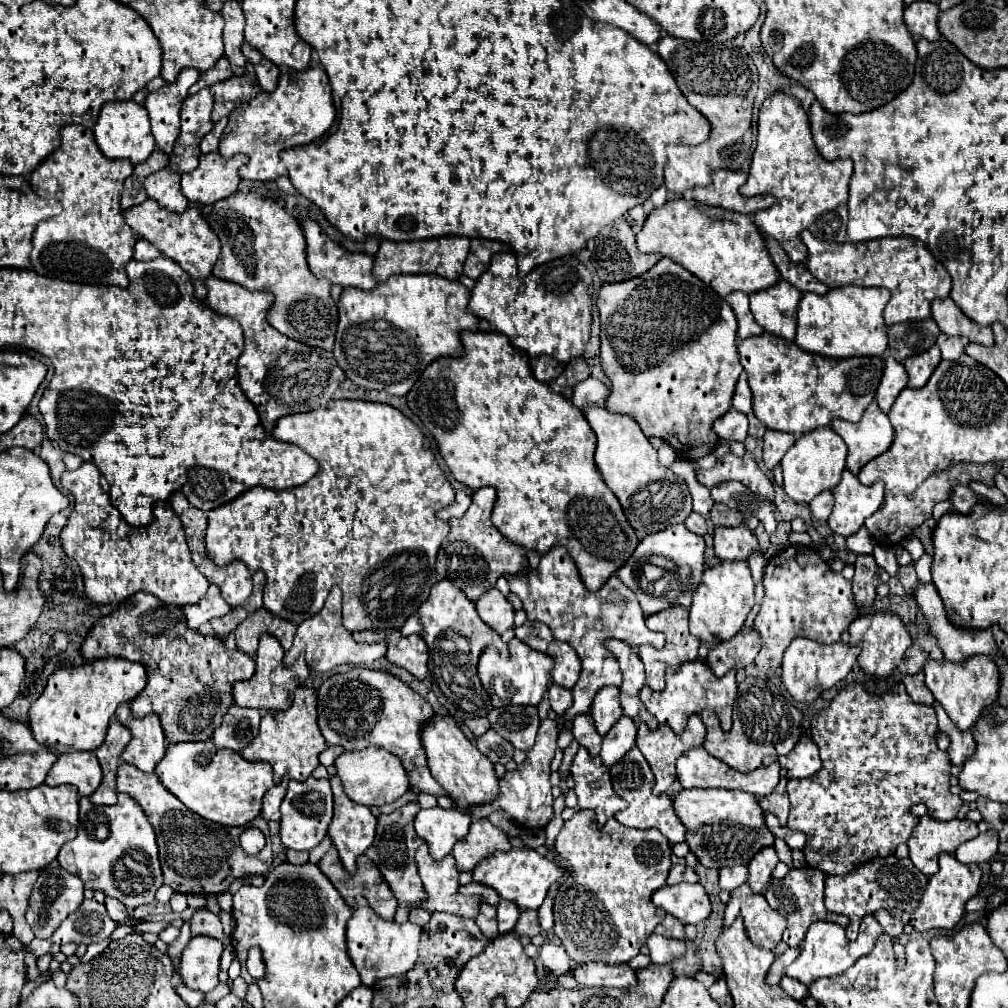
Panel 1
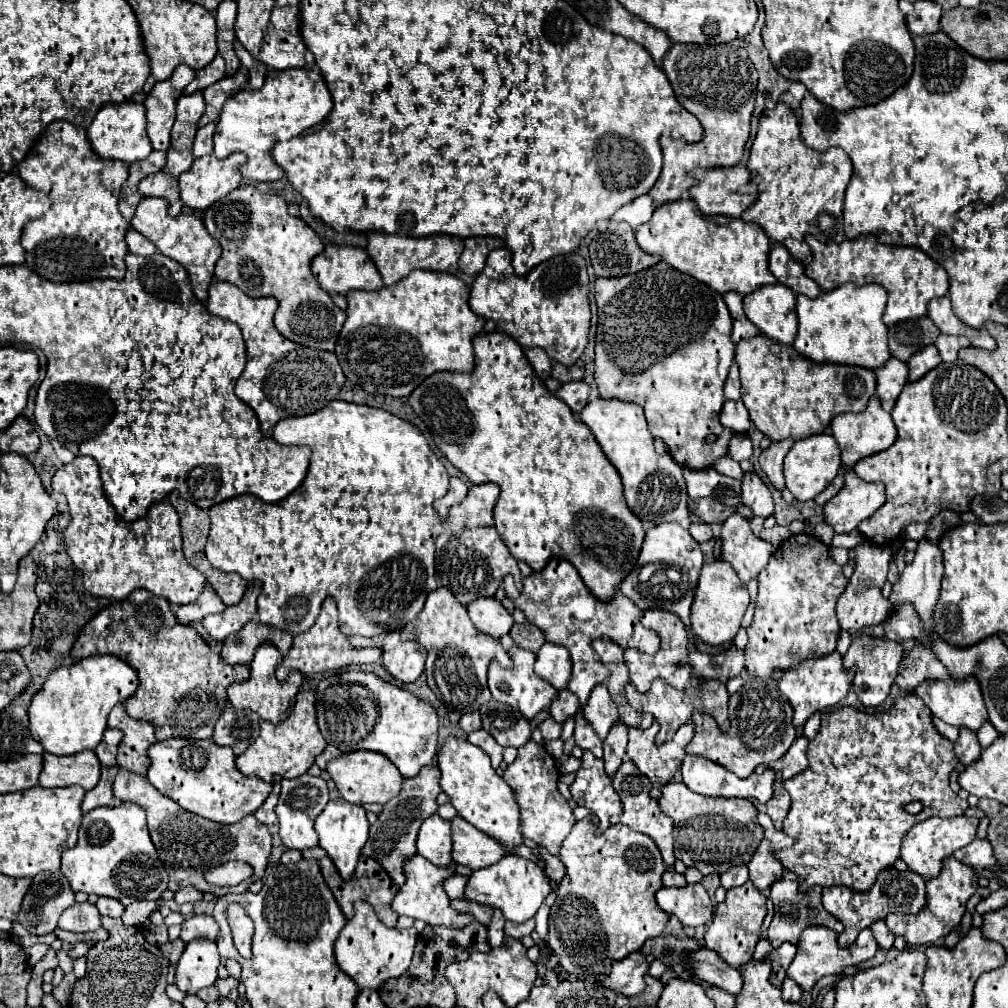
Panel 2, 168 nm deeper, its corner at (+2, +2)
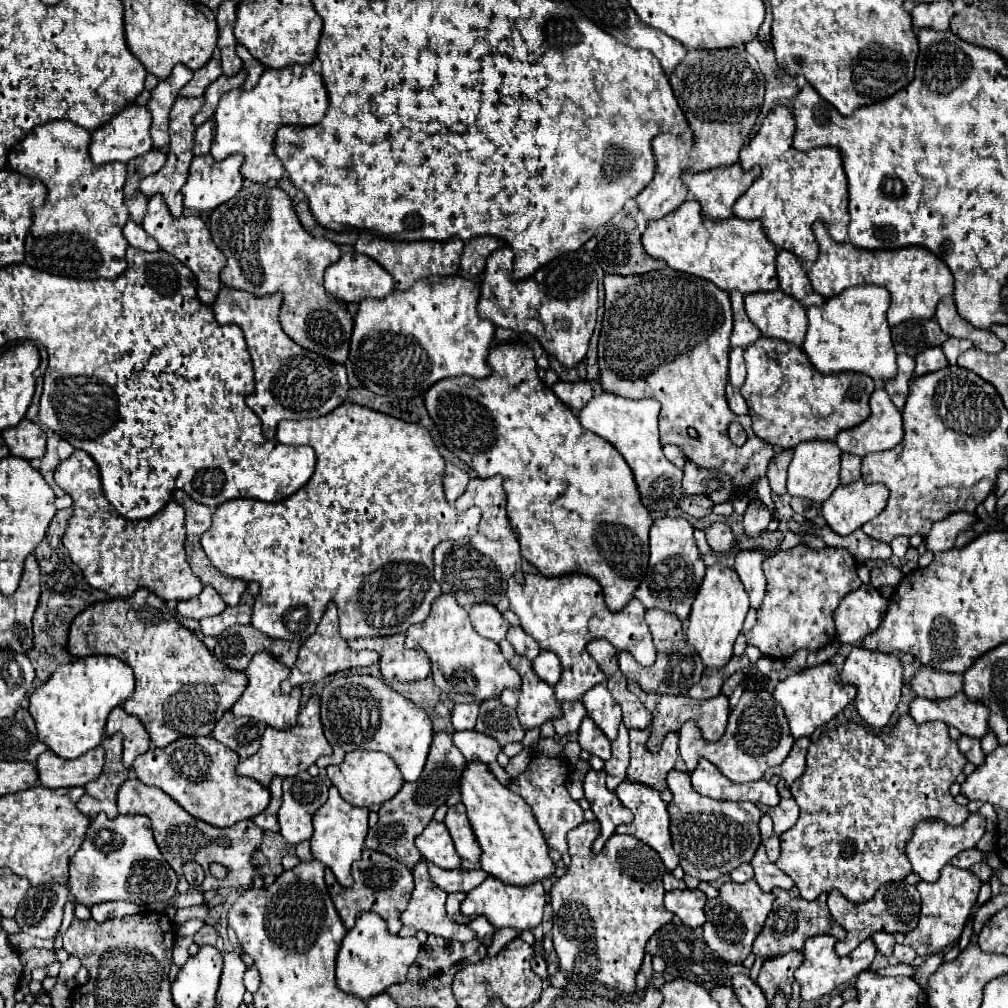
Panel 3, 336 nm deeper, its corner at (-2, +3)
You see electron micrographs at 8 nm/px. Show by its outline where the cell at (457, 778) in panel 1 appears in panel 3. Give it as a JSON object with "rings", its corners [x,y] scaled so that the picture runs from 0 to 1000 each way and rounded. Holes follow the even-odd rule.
{"rings":[[[462,756],[456,774],[456,788],[468,823],[478,839],[476,859],[480,865],[510,879],[522,879],[542,869],[550,869],[550,855],[544,849],[542,833],[526,800],[516,788],[496,778],[480,756]]]}

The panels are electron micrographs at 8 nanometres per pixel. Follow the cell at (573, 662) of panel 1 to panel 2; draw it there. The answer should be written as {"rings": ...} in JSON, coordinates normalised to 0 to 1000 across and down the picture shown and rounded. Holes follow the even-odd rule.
{"rings":[[[540,638],[532,650],[530,668],[544,676],[550,684],[562,684],[567,670],[567,658],[563,658],[563,646],[550,638]]]}

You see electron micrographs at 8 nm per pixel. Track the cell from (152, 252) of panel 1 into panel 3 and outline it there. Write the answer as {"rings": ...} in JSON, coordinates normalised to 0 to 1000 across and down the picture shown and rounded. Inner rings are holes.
{"rings":[[[131,218],[125,220],[125,224],[123,224],[121,230],[123,230],[125,238],[129,240],[129,244],[133,244],[133,246],[137,246],[137,248],[143,248],[143,250],[155,250],[155,248],[159,246],[157,240],[155,240],[153,236],[149,236],[149,234],[143,230],[143,226],[141,226],[139,222],[131,220]]]}

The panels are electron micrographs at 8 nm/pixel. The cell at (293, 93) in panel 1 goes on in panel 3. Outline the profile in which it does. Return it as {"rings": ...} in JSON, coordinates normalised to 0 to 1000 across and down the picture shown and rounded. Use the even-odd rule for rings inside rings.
{"rings":[[[308,63],[286,65],[286,67],[266,67],[258,75],[258,81],[248,89],[230,89],[222,93],[212,113],[214,135],[210,141],[208,153],[214,159],[222,159],[232,151],[242,153],[240,175],[250,181],[266,181],[278,179],[282,173],[282,165],[272,151],[272,137],[280,125],[312,125],[315,123],[323,109],[327,97],[321,85],[321,79],[315,71],[310,69]]]}

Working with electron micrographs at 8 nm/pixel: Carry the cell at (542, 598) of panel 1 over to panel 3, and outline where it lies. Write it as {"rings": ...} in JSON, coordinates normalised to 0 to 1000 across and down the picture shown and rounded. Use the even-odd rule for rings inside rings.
{"rings":[[[524,569],[520,573],[520,579],[514,579],[510,573],[504,575],[504,585],[502,591],[506,595],[506,605],[516,613],[516,621],[530,631],[530,635],[536,639],[538,645],[548,645],[554,649],[556,659],[558,659],[558,673],[552,679],[552,692],[558,694],[575,694],[581,685],[585,685],[591,679],[599,679],[599,667],[591,661],[591,657],[587,657],[587,651],[581,645],[581,639],[589,633],[601,633],[603,637],[607,637],[611,641],[611,645],[623,645],[627,647],[627,651],[637,659],[637,661],[647,661],[647,657],[651,655],[651,641],[647,637],[647,629],[639,617],[639,607],[641,603],[629,593],[625,595],[623,601],[619,601],[613,607],[605,607],[599,599],[599,591],[597,591],[597,583],[595,579],[581,569],[560,569],[560,571],[552,571],[552,573],[542,573],[538,569]]]}

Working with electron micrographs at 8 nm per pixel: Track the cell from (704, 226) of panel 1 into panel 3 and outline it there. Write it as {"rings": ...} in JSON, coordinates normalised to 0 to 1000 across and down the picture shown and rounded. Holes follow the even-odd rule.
{"rings":[[[681,198],[667,212],[655,218],[645,218],[637,232],[637,244],[647,256],[659,258],[665,266],[700,276],[720,290],[732,288],[736,292],[748,292],[772,288],[770,244],[762,240],[754,220],[742,220],[734,216],[698,216],[690,198]]]}

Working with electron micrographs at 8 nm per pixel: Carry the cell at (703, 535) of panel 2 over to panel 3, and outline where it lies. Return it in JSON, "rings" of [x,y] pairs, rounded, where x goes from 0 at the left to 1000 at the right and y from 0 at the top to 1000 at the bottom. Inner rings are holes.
{"rings":[[[708,518],[700,526],[700,536],[708,548],[722,548],[722,546],[730,544],[726,524],[720,518]]]}

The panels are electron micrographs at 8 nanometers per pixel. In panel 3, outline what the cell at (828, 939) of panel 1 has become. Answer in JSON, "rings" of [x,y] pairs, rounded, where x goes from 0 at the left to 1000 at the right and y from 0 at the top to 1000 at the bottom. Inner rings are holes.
{"rings":[[[819,927],[802,931],[802,935],[798,937],[798,954],[792,958],[788,966],[788,970],[792,972],[796,980],[796,992],[810,992],[813,988],[823,986],[833,976],[849,970],[853,964],[860,962],[869,948],[869,937],[865,931],[857,933],[842,948],[831,948],[827,944],[827,937],[829,937],[829,931],[819,929]]]}

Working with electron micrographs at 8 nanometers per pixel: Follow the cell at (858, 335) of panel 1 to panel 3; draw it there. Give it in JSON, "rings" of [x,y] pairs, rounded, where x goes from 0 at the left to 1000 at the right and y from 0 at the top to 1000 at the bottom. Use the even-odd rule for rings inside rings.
{"rings":[[[855,282],[821,296],[815,304],[804,304],[802,331],[796,347],[804,359],[815,371],[829,369],[855,369],[869,379],[881,377],[889,371],[889,349],[883,335],[883,323],[879,319],[879,308],[883,304],[883,292],[875,284]]]}

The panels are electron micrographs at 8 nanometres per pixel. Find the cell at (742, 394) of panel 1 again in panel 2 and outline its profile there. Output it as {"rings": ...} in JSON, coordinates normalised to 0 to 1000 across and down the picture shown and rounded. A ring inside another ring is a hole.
{"rings":[[[726,360],[724,370],[722,370],[722,378],[718,382],[718,393],[720,396],[734,396],[734,374],[732,374],[732,362]]]}

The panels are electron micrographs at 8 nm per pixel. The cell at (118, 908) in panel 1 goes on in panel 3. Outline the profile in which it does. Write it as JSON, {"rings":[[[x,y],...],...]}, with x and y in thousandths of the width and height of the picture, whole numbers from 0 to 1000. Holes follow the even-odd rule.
{"rings":[[[99,895],[99,899],[89,899],[91,911],[95,915],[103,915],[109,911],[125,911],[125,909],[135,909],[141,907],[139,897],[127,897],[127,895]]]}

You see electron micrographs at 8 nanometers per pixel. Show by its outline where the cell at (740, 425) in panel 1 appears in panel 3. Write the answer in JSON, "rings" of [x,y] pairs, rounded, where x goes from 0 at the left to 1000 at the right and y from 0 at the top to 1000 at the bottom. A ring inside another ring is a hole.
{"rings":[[[726,381],[720,383],[720,395],[722,395],[722,403],[724,403],[724,407],[726,407],[728,411],[732,411],[732,413],[742,411],[742,401],[740,401],[740,397],[736,395],[734,387],[728,385]]]}

